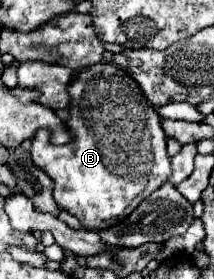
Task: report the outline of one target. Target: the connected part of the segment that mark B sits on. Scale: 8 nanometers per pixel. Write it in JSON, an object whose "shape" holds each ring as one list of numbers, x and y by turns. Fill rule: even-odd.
{"shape":[[114,62,78,70,68,92,70,118,66,128,72,134,72,142,56,146,50,130,38,130,32,138,30,154,34,164,54,180,56,204,74,214,82,228,104,230,126,218,138,202,170,178,162,118,140,86]]}

